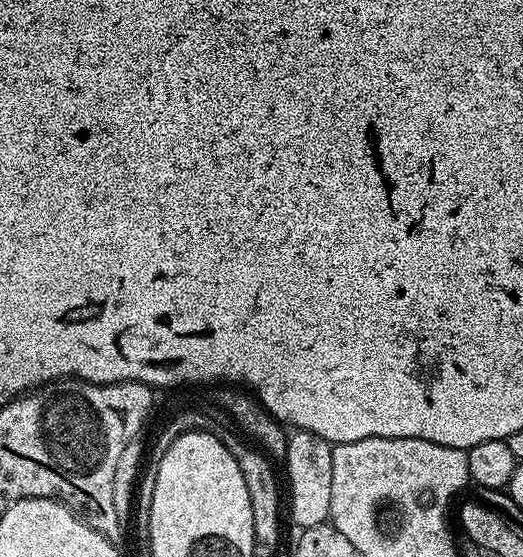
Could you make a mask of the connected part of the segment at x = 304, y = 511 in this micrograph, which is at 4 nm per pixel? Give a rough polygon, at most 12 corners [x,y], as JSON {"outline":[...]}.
{"outline":[[289,435],[286,508],[297,529],[330,517],[333,445]]}

